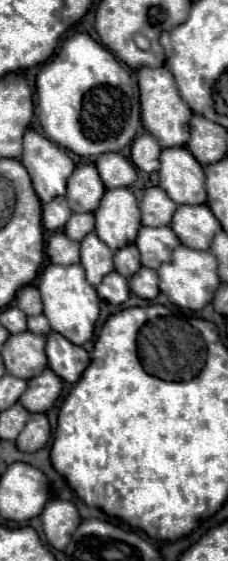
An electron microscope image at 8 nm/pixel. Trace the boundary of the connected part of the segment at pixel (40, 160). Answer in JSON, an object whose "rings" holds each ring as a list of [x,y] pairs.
{"rings":[[[29,129],[23,137],[21,163],[29,171],[33,189],[41,203],[65,195],[65,183],[75,169],[75,163],[69,159],[65,149]]]}

